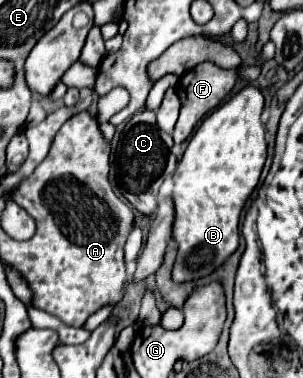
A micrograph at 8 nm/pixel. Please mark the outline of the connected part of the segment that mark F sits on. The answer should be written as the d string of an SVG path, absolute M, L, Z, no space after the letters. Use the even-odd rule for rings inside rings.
M201 63L195 69L191 69L189 73L185 73L179 79L179 91L181 91L179 95L181 95L183 105L181 105L179 121L177 121L175 131L173 131L173 141L183 143L191 135L193 127L231 93L231 89L235 87L235 81L237 81L237 71L221 69L215 63Z

